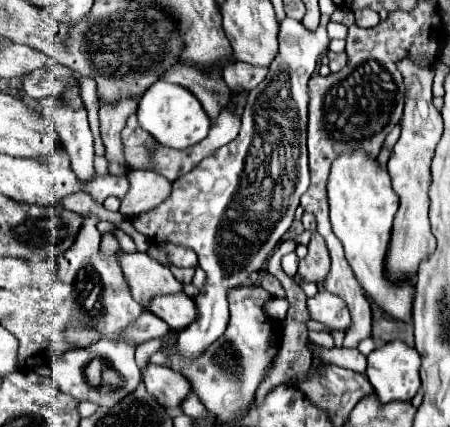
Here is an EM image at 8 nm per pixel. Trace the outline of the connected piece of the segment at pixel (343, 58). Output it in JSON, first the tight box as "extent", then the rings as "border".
{"extent":[327,50,347,72],"border":[[[329,50],[327,56],[329,56],[329,68],[331,68],[331,72],[339,72],[347,64],[347,54],[335,54],[335,52]]]}

